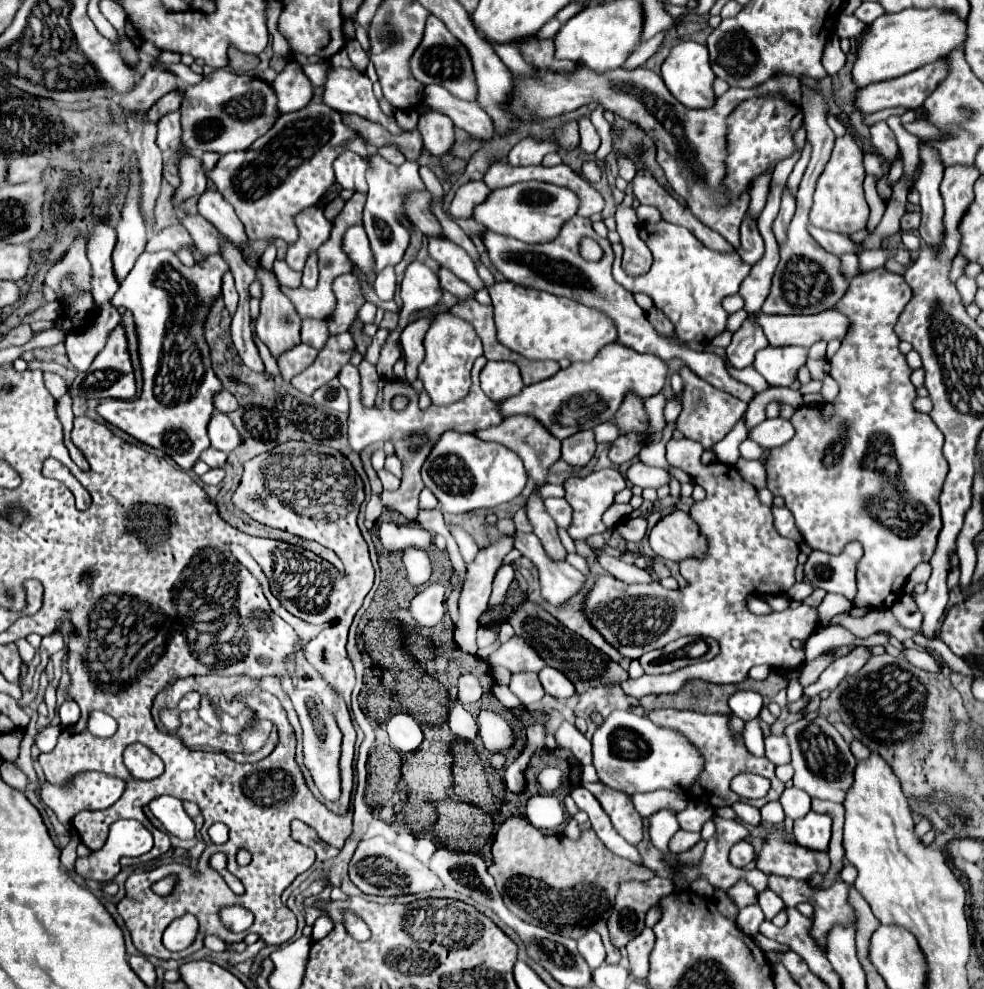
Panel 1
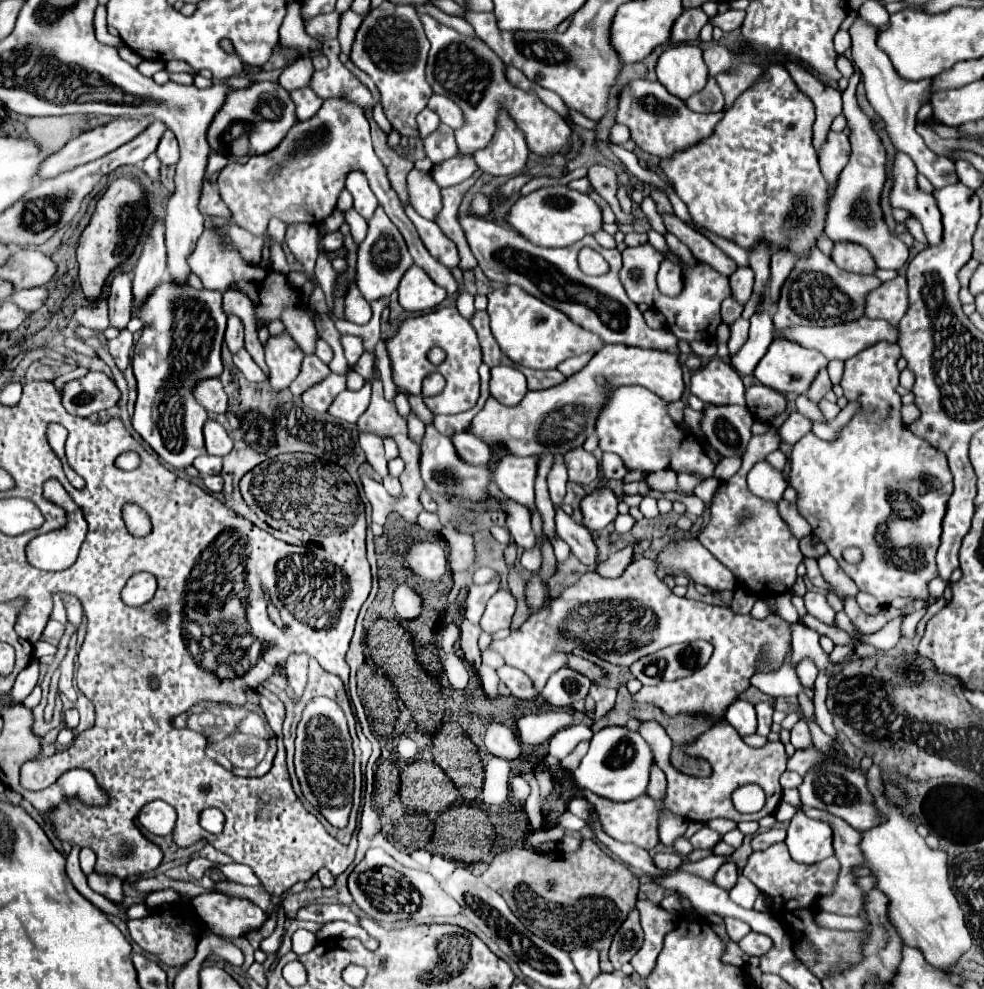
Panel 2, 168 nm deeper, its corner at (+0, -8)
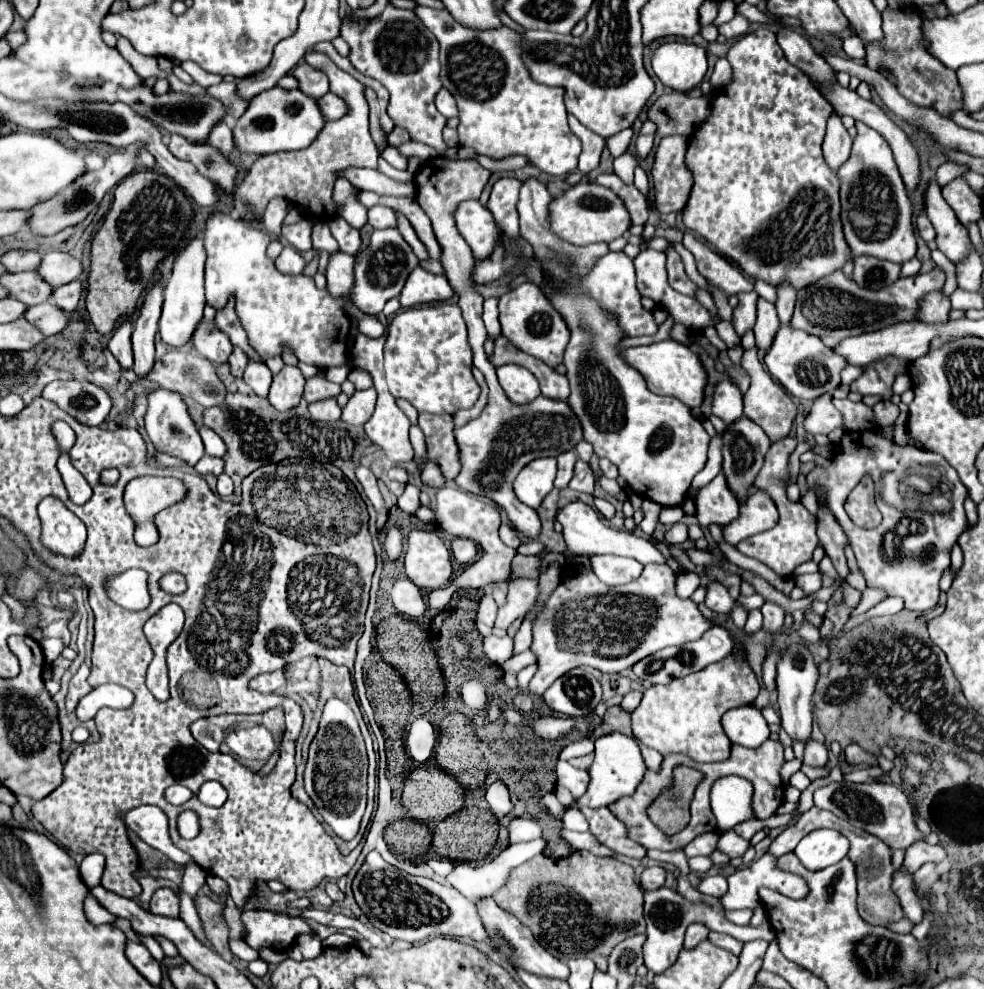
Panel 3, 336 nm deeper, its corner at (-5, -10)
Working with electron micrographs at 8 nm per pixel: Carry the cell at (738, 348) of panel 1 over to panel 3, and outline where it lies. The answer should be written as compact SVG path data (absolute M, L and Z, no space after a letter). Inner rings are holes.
M758 298L758 320L756 320L756 326L754 326L756 346L762 348L762 350L768 350L778 328L780 328L780 320L776 316L774 304L766 302L764 298Z

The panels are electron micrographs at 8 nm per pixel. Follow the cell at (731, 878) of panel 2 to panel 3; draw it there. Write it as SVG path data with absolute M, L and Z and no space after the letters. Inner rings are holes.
M706 876L698 884L698 892L700 894L714 896L714 898L722 898L726 890L728 890L728 882L726 882L724 876Z

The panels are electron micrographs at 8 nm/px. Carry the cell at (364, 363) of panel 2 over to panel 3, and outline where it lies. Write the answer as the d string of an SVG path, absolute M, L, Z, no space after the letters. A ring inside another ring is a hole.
M354 368L354 370L350 372L348 380L350 380L350 382L356 386L356 390L364 390L364 388L370 388L370 386L372 386L372 380L370 380L368 372L358 370L358 368Z

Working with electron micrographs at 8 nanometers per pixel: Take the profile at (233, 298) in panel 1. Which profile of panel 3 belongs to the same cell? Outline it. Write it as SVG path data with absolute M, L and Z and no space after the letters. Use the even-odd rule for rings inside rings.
M234 348L232 356L228 358L228 364L230 364L230 372L232 372L232 376L242 378L244 368L246 368L246 364L248 364L248 358L246 358L246 354L244 354L240 348Z

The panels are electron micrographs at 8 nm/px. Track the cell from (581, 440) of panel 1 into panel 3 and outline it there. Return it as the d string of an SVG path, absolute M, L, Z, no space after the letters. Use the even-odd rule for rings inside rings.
M578 460L576 462L576 470L574 470L574 478L568 484L572 490L576 492L584 492L584 494L592 494L594 492L594 472L590 468L588 462Z

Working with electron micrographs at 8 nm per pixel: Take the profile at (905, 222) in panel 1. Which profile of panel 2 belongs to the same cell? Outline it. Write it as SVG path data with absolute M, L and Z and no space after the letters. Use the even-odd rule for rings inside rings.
M897 150L891 170L893 170L893 186L889 192L891 206L911 212L921 222L927 242L931 246L939 244L941 242L941 214L939 214L933 194L919 192L917 182L915 182L917 168L913 160L901 150Z

